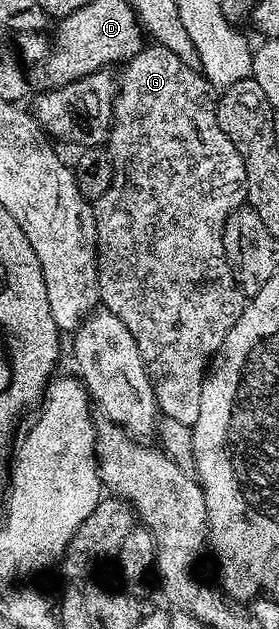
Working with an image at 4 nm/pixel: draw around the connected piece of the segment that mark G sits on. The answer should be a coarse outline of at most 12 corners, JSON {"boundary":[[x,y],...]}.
{"boundary":[[125,61],[100,304],[192,426],[244,307],[246,171],[199,69]]}

